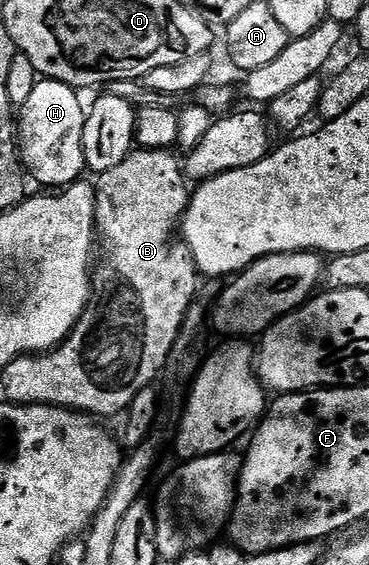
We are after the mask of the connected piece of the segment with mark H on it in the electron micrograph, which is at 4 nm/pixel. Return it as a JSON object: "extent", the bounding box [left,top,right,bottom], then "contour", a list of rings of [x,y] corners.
{"extent":[17,78,87,189],"contour":[[[40,78],[36,82],[33,93],[25,105],[17,111],[17,146],[21,156],[21,162],[26,174],[31,175],[39,183],[44,183],[47,189],[62,189],[71,186],[84,174],[87,162],[83,152],[83,130],[85,129],[85,103],[79,100],[80,92],[68,83],[62,83],[56,79]]]}

